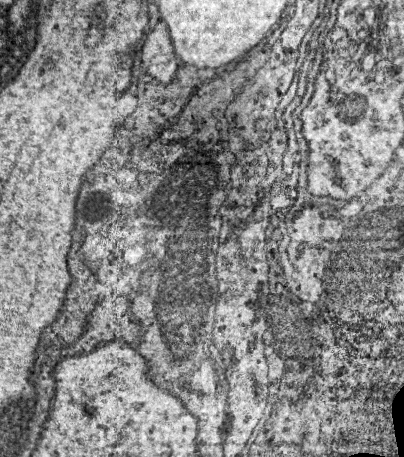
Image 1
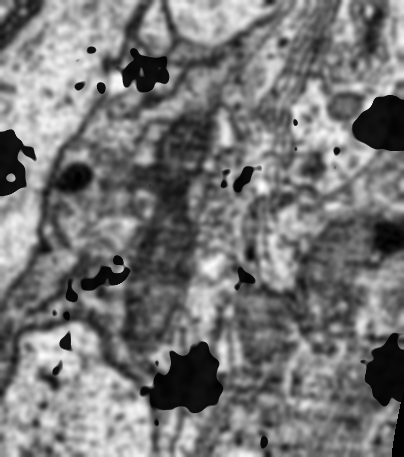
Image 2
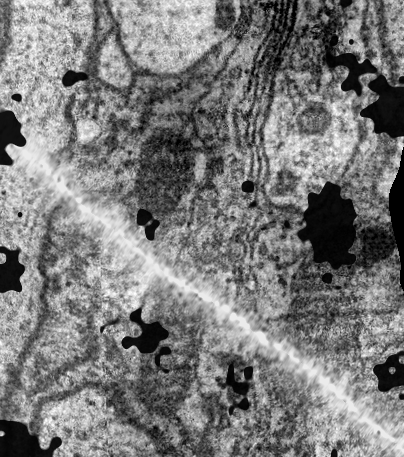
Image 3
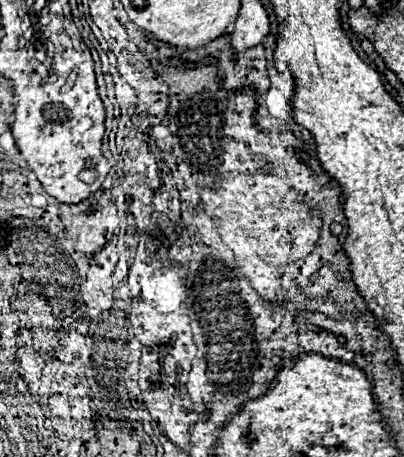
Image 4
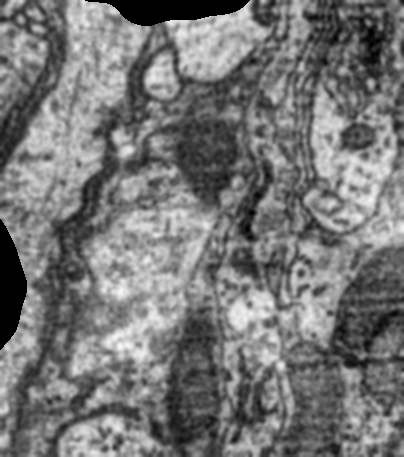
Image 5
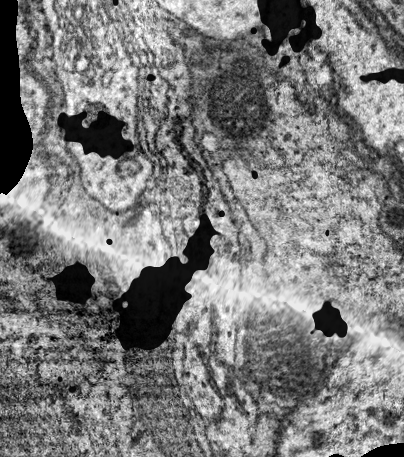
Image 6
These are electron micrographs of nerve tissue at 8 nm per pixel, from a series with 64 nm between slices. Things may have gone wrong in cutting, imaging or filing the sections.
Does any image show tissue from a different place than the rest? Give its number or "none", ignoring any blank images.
none

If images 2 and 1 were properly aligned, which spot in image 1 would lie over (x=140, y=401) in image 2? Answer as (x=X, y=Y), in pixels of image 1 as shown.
(x=180, y=422)

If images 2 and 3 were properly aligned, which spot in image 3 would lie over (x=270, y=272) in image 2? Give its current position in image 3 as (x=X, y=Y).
(x=263, y=297)

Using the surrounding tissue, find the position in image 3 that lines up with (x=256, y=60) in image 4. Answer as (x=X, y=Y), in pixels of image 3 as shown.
(x=107, y=92)

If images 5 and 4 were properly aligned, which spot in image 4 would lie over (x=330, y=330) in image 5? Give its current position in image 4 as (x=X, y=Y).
(x=88, y=300)

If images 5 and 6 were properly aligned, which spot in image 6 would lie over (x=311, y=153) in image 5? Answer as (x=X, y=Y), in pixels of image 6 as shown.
(x=138, y=125)

